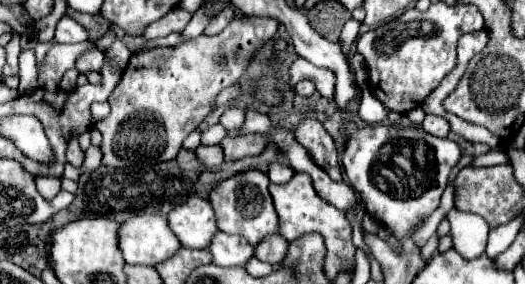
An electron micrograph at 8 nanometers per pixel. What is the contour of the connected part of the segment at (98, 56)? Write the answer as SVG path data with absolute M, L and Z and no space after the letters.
M97 47L87 51L79 61L77 61L77 71L79 73L85 73L85 71L101 71L103 69L103 63L105 63L105 55L103 51L99 51Z

